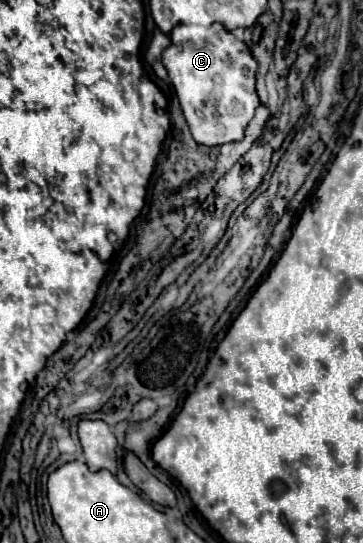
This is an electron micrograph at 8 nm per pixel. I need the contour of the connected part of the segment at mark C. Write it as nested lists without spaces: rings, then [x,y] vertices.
[[[214,22],[210,28],[196,24],[178,24],[170,32],[172,44],[162,52],[162,64],[168,70],[178,94],[184,118],[192,138],[204,146],[230,144],[244,138],[244,130],[260,106],[256,92],[258,60],[234,32]]]

